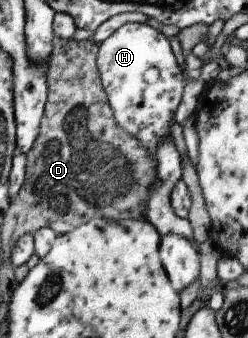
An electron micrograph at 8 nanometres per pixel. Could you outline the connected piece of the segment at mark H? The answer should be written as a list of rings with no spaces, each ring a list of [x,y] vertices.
[[[137,22],[125,24],[99,45],[97,65],[99,77],[114,113],[115,123],[144,144],[155,159],[155,150],[161,139],[167,136],[172,138],[169,127],[175,117],[186,83],[182,78],[183,71],[178,66],[169,38],[147,24]]]

